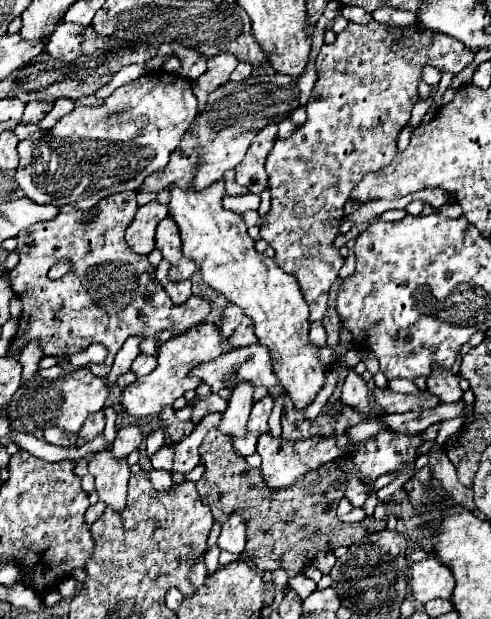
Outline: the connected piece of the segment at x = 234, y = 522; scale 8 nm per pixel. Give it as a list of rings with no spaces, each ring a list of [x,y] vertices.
[[[231,515],[229,521],[223,523],[217,545],[221,551],[231,551],[231,553],[239,553],[245,549],[245,523],[239,515]]]

